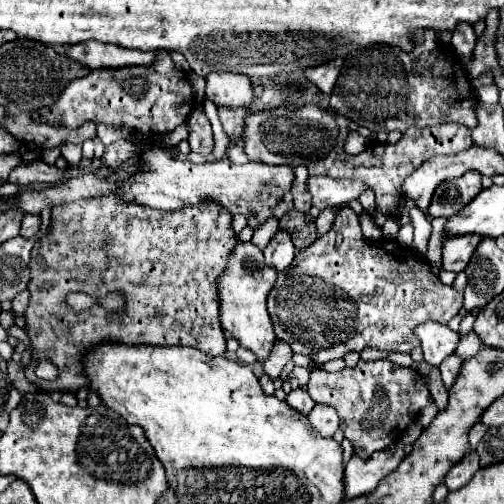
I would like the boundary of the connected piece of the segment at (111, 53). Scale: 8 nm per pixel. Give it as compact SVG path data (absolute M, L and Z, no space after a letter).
M83 42L67 50L67 56L89 68L123 68L123 66L151 66L155 52L127 50L115 44Z

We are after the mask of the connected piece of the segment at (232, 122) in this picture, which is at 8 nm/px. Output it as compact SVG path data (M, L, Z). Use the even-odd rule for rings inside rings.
M219 108L219 118L221 118L223 130L227 132L227 136L229 136L231 144L237 144L237 140L241 138L245 116L247 116L247 110L245 110L245 108L237 108L237 110Z

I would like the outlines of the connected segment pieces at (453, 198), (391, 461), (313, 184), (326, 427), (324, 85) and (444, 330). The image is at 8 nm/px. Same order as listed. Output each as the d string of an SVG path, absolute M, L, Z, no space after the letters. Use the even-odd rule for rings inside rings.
M469 170L459 178L441 182L433 194L429 214L449 218L451 214L457 214L457 210L463 210L463 206L467 206L467 202L471 202L479 190L483 190L483 186L477 170Z
M401 442L389 446L383 452L375 452L371 458L353 456L345 466L345 498L363 496L389 474L393 472L405 458L405 450Z
M309 176L307 190L313 198L313 206L319 210L327 206L345 204L353 198L357 198L367 186L359 180L335 180L327 176Z
M315 404L307 418L311 426L323 436L333 436L333 432L339 428L339 416L335 414L335 408L327 404Z
M335 58L335 60L331 60L331 62L327 62L327 64L317 66L317 68L307 68L307 70L305 70L305 76L307 76L321 92L329 94L329 92L333 90L333 86L335 86L335 80L337 80L337 76L339 76L341 66L343 66L343 58Z
M439 322L419 324L415 328L415 336L421 342L423 358L433 366L439 366L449 354L453 354L459 342L459 334Z

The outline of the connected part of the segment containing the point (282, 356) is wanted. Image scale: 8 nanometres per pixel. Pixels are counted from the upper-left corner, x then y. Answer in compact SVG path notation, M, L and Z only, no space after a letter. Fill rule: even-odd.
M275 340L275 346L271 348L271 354L269 354L267 362L263 362L263 370L265 370L265 374L267 374L271 380L279 378L283 366L291 360L291 356L293 356L293 352L291 352L291 348L287 346L287 342Z

